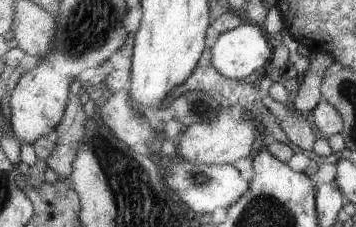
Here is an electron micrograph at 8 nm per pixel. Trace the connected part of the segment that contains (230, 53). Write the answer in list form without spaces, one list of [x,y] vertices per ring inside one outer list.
[[[243,21],[241,25],[218,34],[208,52],[210,67],[220,76],[240,80],[268,62],[270,46],[256,26]]]

